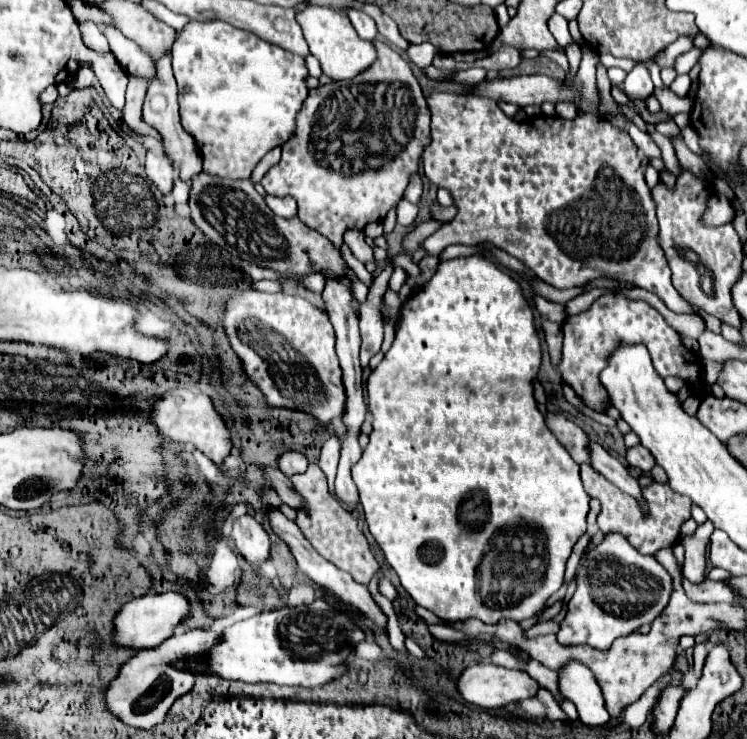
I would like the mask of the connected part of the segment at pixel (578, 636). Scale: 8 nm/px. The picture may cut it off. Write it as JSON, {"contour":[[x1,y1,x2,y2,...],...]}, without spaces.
{"contour":[[605,534,603,540,595,546,587,546,585,562,577,574,577,590,567,604,567,614,561,622,561,630,557,634,559,642,569,644,589,644,599,650,607,650,615,638,627,636,643,624,651,624,667,606,669,596,673,592,669,572,655,562,653,556,639,554,621,534]]}

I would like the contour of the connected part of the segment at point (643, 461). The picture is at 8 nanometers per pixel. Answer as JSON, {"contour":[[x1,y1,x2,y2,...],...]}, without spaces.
{"contour":[[635,446,627,450,627,462,643,472,651,472,651,468,655,466,655,458,653,454,645,448,645,446]]}

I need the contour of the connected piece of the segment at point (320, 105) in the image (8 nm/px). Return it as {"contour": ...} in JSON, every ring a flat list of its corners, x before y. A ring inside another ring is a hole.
{"contour":[[373,40,373,46,377,50,377,60,357,78,329,84,327,94,325,94,325,86,309,90,309,96,297,116,295,136,287,144,283,144,281,162,273,166,261,180,267,194,293,196,299,204,299,218,303,218,307,226,329,238,335,246,343,244,345,230,349,228,363,230,369,222,381,222,385,218,389,208,401,200,409,182,409,174,417,170,421,152,431,142,429,106,409,64,383,42],[361,84,385,84,387,100,383,102,377,116,369,114,355,126,349,126,347,112,343,114,343,120,337,120,337,112,339,112,337,106,345,102,345,92,349,92,351,86,361,86]]}

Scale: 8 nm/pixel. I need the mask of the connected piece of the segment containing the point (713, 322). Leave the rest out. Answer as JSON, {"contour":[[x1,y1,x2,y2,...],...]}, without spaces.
{"contour":[[689,304,691,306,691,310,695,312,695,314,699,314,701,318,703,318,707,328,716,334,721,333,721,322,715,318,715,316,711,316,711,314,707,314,707,312,703,312,701,308,697,308,697,306,693,306,693,304]]}

